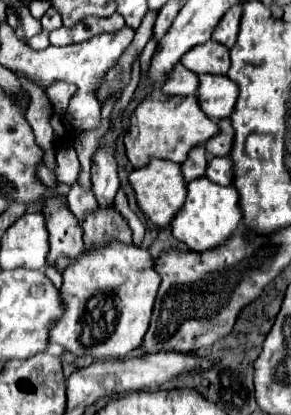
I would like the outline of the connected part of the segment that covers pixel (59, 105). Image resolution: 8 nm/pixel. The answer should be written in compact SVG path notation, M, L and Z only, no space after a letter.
M57 81L44 90L45 95L53 105L54 113L64 115L67 111L70 98L76 92L77 87L73 84Z

